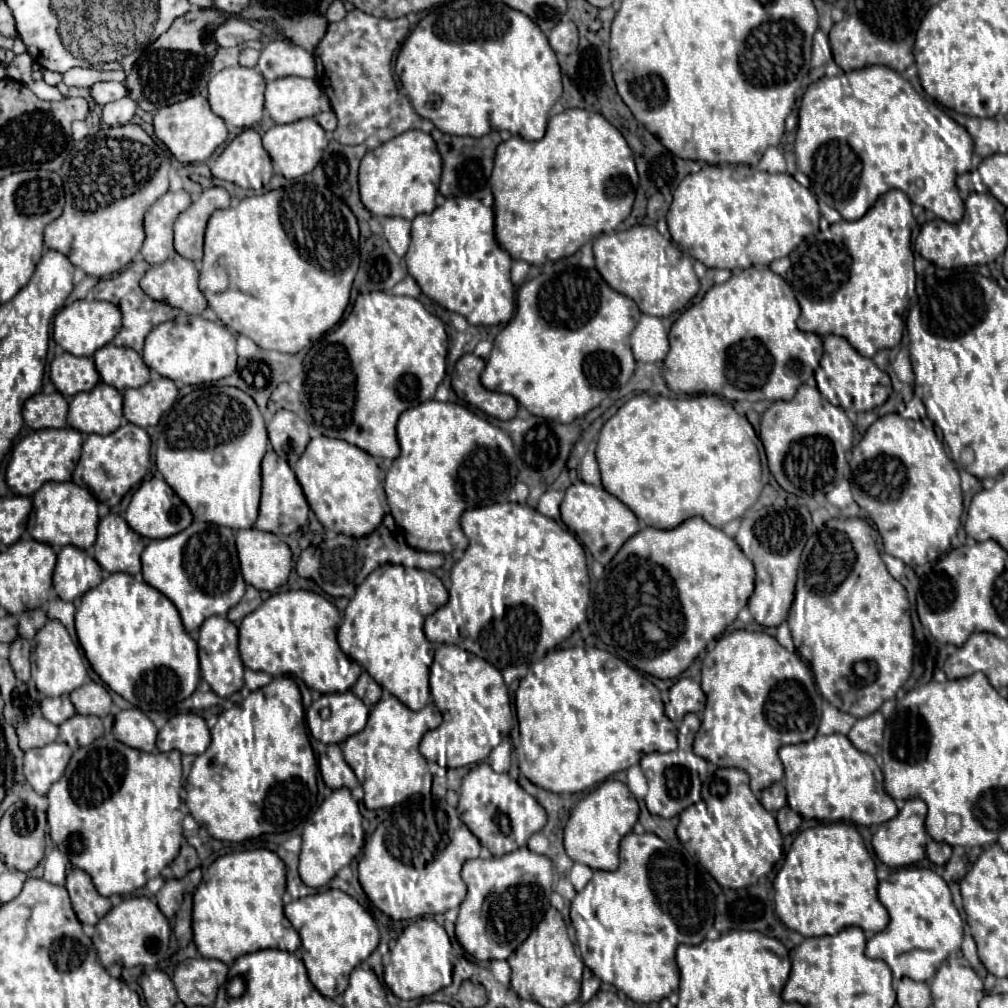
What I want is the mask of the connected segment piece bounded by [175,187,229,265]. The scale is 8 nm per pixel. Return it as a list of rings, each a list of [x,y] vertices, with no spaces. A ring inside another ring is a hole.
[[[211,187],[175,221],[175,251],[197,265],[203,257],[203,235],[207,219],[215,209],[229,207],[229,193],[223,187]]]

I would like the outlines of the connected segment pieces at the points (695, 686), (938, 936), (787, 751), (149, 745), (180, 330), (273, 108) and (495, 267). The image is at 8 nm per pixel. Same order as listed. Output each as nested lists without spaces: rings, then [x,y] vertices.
[[[683,677],[669,689],[669,701],[665,704],[665,714],[671,720],[681,720],[685,713],[699,713],[705,707],[705,693],[699,683]]]
[[[911,865],[893,871],[885,881],[879,883],[877,889],[879,901],[885,905],[890,920],[883,931],[875,933],[867,941],[865,954],[869,958],[887,961],[893,972],[892,959],[907,951],[907,955],[903,955],[903,975],[913,981],[929,981],[939,967],[939,959],[931,959],[927,951],[943,952],[945,960],[951,951],[961,947],[963,941],[963,923],[953,905],[949,885],[935,871]]]
[[[817,735],[807,743],[785,745],[779,749],[783,761],[783,786],[788,806],[807,819],[851,821],[857,825],[881,825],[898,814],[895,801],[884,790],[884,777],[875,759],[853,747],[841,735]]]
[[[123,709],[119,715],[115,715],[113,735],[121,743],[153,753],[155,741],[157,741],[157,727],[153,721],[139,709]]]
[[[181,315],[173,321],[157,325],[145,339],[143,361],[161,377],[181,381],[187,385],[209,383],[235,373],[237,353],[235,335],[221,323],[203,319],[201,315]]]
[[[283,77],[283,79],[275,79],[275,81],[267,83],[265,109],[269,111],[269,115],[275,123],[293,123],[293,121],[299,121],[305,117],[315,117],[321,111],[331,111],[331,103],[315,79]]]
[[[447,197],[441,207],[429,215],[417,215],[413,219],[411,245],[405,255],[407,271],[421,291],[437,301],[441,307],[461,313],[471,325],[505,325],[513,317],[515,287],[511,283],[511,257],[495,239],[495,215],[491,207],[485,207],[475,197]]]

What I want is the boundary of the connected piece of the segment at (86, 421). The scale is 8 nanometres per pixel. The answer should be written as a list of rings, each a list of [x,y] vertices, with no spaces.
[[[97,383],[89,393],[83,391],[71,399],[67,423],[85,435],[107,435],[121,425],[121,417],[123,395],[107,383]]]

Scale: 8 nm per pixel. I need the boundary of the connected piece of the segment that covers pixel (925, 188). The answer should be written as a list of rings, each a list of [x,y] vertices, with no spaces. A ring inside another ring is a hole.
[[[869,65],[839,77],[821,77],[811,83],[799,107],[799,129],[795,139],[797,167],[811,179],[811,191],[841,213],[843,219],[855,221],[867,213],[875,199],[889,189],[899,189],[915,205],[933,211],[939,219],[957,223],[964,213],[955,179],[971,171],[973,139],[965,127],[955,123],[937,104],[917,93],[909,81],[885,65]]]

